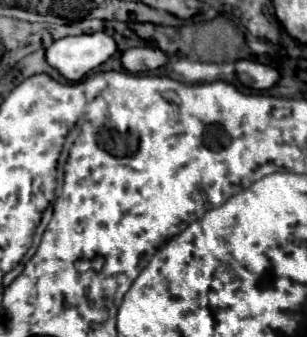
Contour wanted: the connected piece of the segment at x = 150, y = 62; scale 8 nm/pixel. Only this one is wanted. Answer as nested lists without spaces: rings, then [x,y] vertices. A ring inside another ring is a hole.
[[[140,46],[140,48],[130,48],[122,54],[122,66],[128,72],[148,72],[148,70],[156,70],[160,66],[164,66],[168,60],[166,52],[158,50],[158,48],[148,48],[148,46]]]

